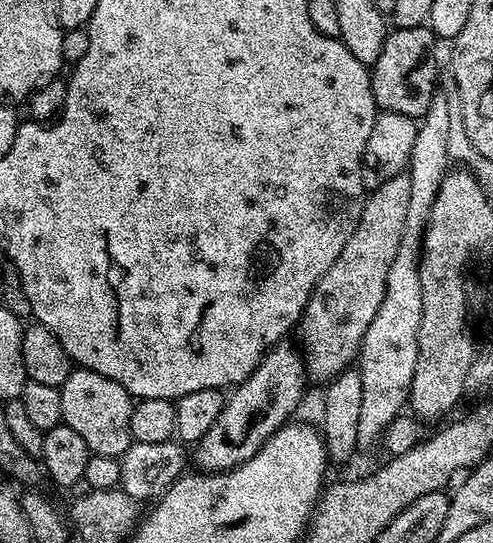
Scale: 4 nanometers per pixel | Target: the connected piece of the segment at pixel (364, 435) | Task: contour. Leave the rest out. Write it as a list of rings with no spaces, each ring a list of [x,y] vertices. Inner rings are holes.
[[[436,93],[430,101],[430,107],[416,124],[414,149],[410,149],[410,161],[406,168],[410,177],[410,209],[406,209],[402,241],[398,241],[398,253],[394,253],[390,273],[386,275],[386,293],[382,304],[377,313],[374,313],[360,346],[358,370],[362,381],[362,404],[357,448],[362,451],[381,442],[388,424],[405,408],[408,389],[413,381],[418,355],[417,335],[422,315],[420,247],[424,244],[424,230],[436,194],[450,170],[450,144],[454,129],[450,125],[449,106],[450,100],[442,93]]]

